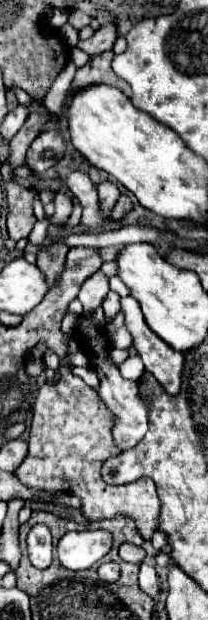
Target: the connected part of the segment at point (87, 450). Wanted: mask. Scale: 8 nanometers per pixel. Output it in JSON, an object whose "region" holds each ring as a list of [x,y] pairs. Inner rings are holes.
{"region":[[[70,338],[66,358],[58,372],[60,380],[54,386],[42,386],[34,400],[34,418],[30,430],[30,450],[20,468],[16,470],[18,480],[34,490],[64,490],[82,498],[82,512],[88,520],[114,518],[118,514],[130,516],[142,538],[150,540],[160,512],[160,500],[156,496],[156,486],[150,478],[140,478],[130,484],[110,486],[102,480],[102,464],[120,454],[118,446],[112,440],[112,420],[110,412],[98,398],[96,390],[84,384],[82,378],[72,374],[74,364],[68,362],[68,356],[78,352],[80,344],[76,338]]]}

